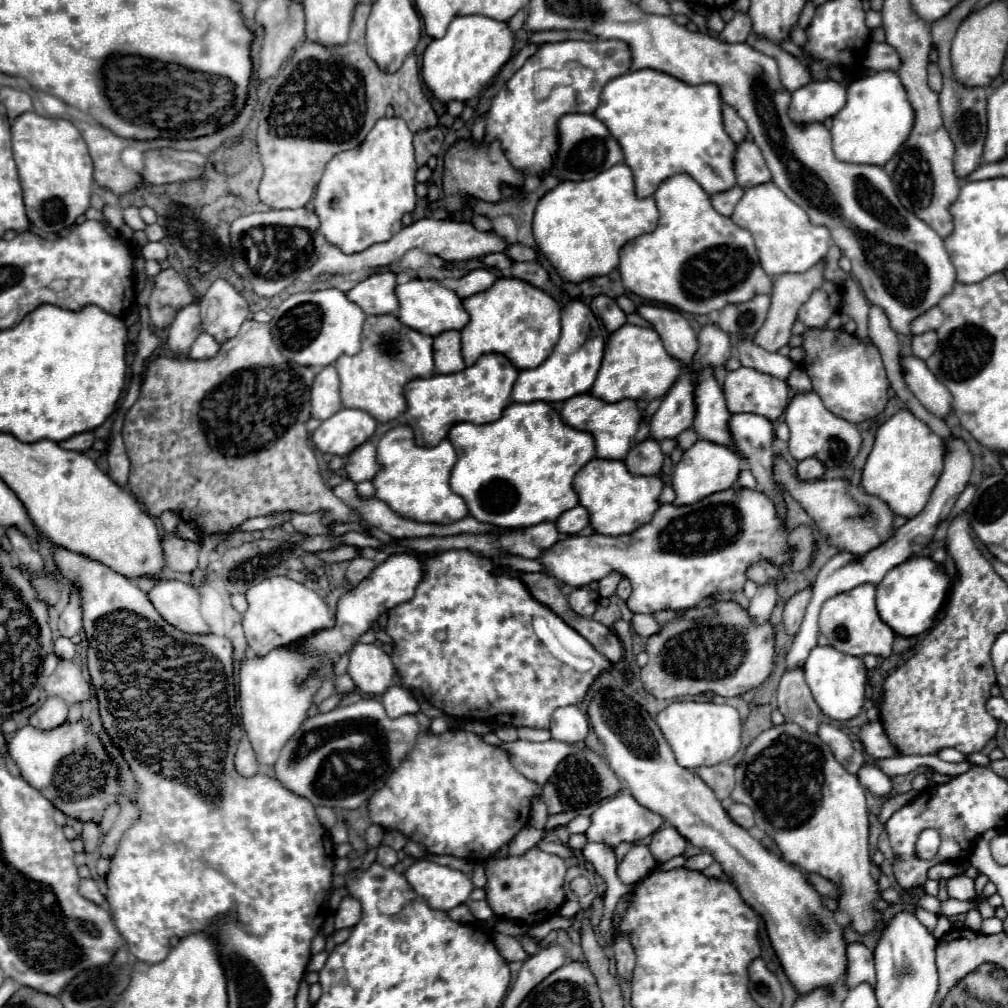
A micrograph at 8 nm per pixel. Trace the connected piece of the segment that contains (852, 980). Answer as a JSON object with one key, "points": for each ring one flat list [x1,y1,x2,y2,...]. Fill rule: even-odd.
{"points":[[850,943,846,947,846,977,844,987,854,989,860,983,876,985,876,971,874,971,874,955,862,943]]}

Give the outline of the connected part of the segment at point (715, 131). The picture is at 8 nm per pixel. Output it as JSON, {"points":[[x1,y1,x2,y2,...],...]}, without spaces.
{"points":[[638,69,638,71,630,71,630,73,624,73,612,81,608,81,602,89,602,95,600,95,600,105,598,109,594,111,596,117,600,117,600,121,604,121,604,125,608,125,608,131,612,133,612,137,616,137,616,141,620,141,620,147,624,149,624,163,632,169,632,175,634,175,634,185,636,185,636,197,650,197,654,195,654,191,658,189,658,185,672,177,672,175,678,175,678,173,687,173,708,193,708,195,716,195,716,193,722,193,722,191,728,191,736,185,736,177,734,177,734,169,732,169,732,157,734,157,734,141,728,137,728,133,724,131,724,125,722,125,722,97,720,97,720,89,716,89,716,85,688,85,668,73,660,73,660,71,654,71,654,69]]}

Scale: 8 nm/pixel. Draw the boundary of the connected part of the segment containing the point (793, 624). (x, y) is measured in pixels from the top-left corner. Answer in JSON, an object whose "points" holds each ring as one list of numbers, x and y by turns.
{"points":[[804,589,804,591,798,591,784,607,784,613,782,613,782,623,784,623,784,629,788,635,796,635,798,629,800,629,800,623,802,623,802,617,804,617,804,611,806,611,806,605,810,601,810,595,812,595,812,589]]}

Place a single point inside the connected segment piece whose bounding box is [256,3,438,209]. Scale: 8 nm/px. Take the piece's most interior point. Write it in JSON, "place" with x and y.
{"place":[325,100]}

